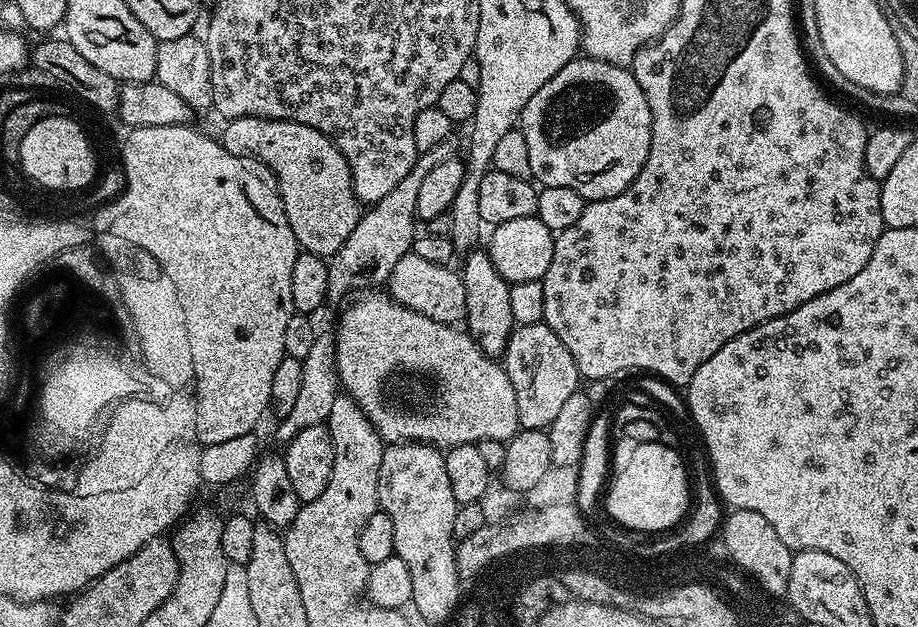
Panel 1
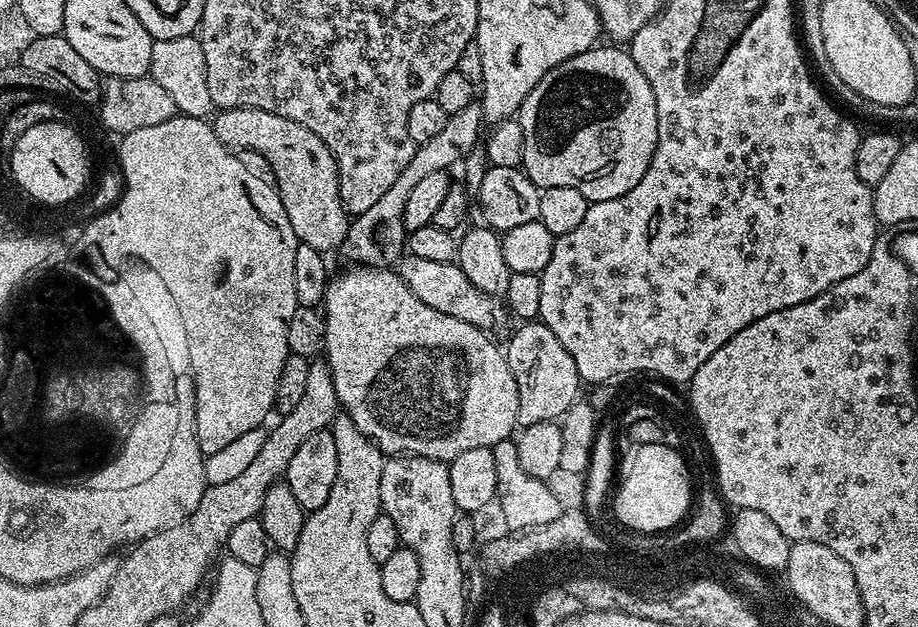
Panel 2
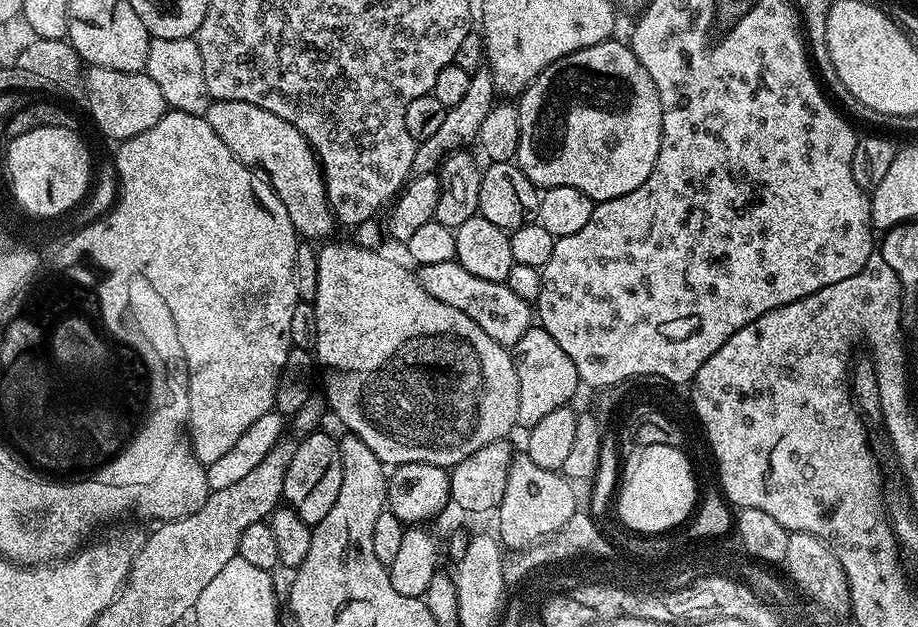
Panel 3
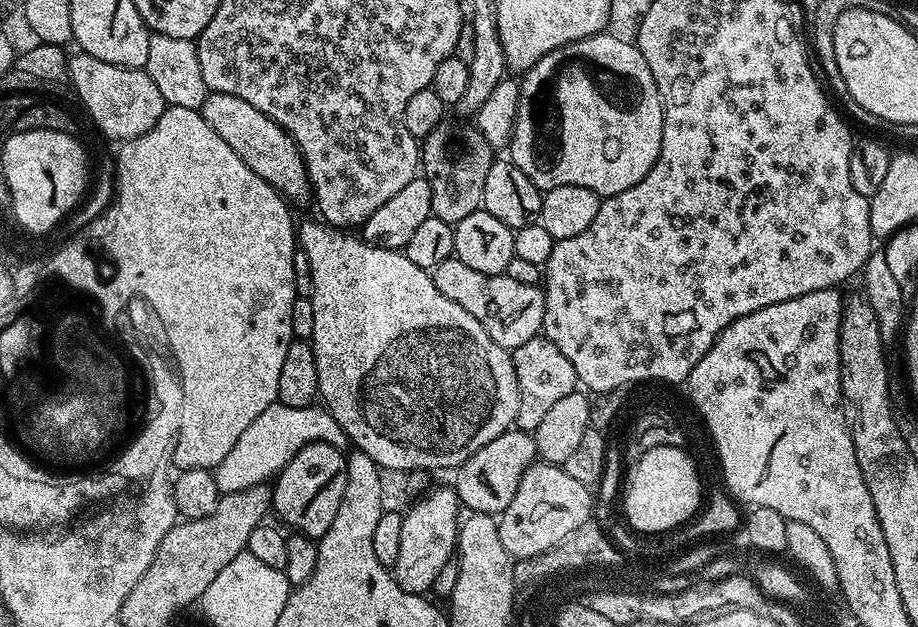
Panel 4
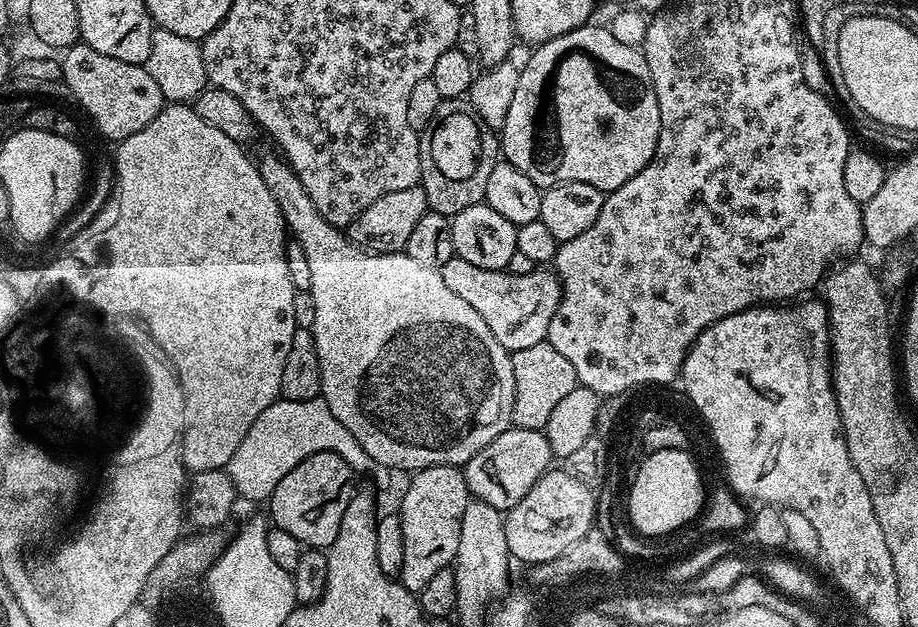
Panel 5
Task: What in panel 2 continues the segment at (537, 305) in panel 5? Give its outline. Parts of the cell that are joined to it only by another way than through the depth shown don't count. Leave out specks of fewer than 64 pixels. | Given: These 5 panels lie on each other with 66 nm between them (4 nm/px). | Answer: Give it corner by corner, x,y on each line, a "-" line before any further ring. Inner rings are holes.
405,255
399,261
398,271
406,286
426,306
434,310
442,310
442,314
450,314
450,318
462,318
462,322
470,322
470,326
478,326
483,332
496,334
496,331
510,320
510,313
501,297
480,292
466,274
462,274
459,263
429,262
423,258

